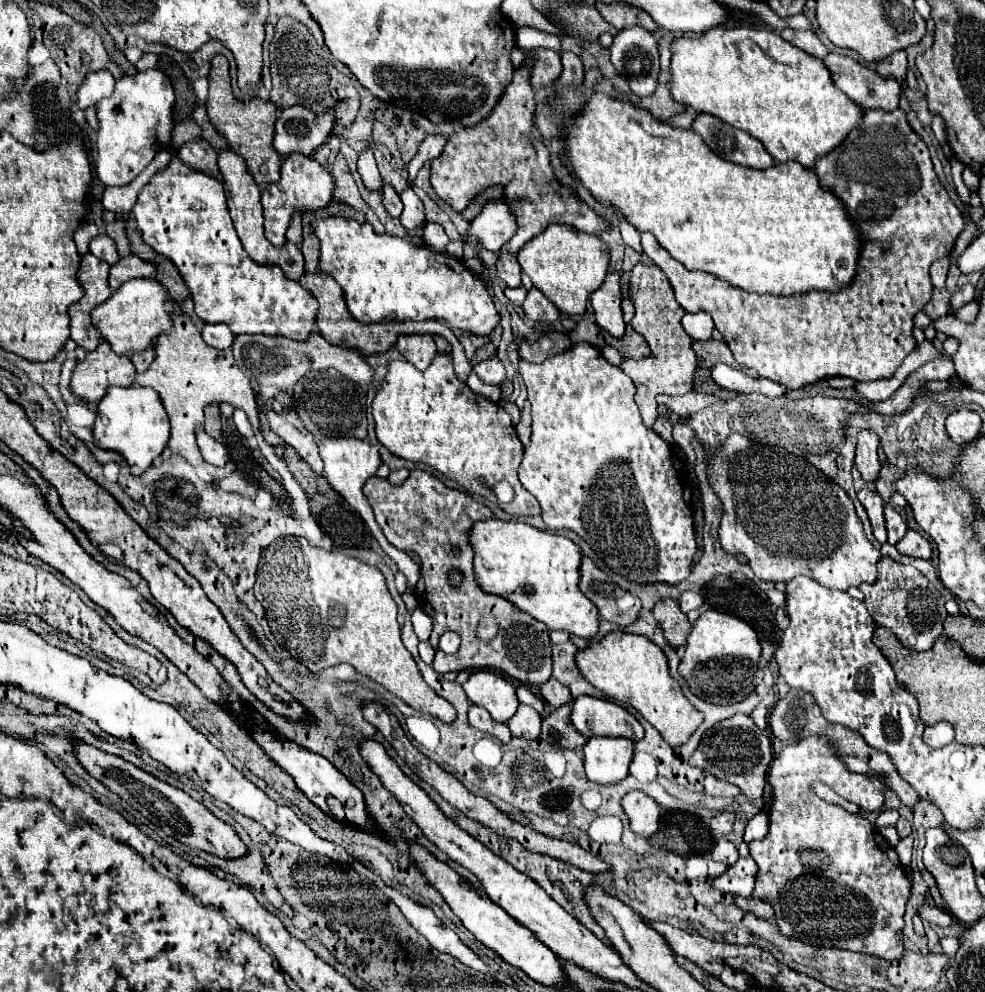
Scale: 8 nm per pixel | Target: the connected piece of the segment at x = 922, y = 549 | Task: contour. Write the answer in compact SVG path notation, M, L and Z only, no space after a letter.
M907 530L907 534L897 542L897 550L905 556L915 556L915 558L925 558L925 560L929 560L933 554L929 540L923 538L915 530Z

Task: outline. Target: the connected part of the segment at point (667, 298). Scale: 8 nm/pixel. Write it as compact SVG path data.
M637 264L631 270L631 282L629 282L629 296L635 304L635 316L631 320L631 326L635 332L639 332L645 342L651 348L651 356L641 360L625 360L621 370L633 380L637 394L635 402L639 406L639 412L643 416L645 426L653 428L657 420L657 394L671 394L671 396L683 396L693 390L693 374L697 370L697 356L693 350L693 338L683 330L681 318L683 308L677 304L673 286L665 278L665 274L657 266Z

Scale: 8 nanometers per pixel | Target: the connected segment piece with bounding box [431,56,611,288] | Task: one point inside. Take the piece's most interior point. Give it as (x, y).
(507, 148)

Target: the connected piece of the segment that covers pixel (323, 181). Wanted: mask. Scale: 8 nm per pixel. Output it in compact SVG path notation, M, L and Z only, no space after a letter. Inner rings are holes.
M289 154L281 166L281 180L277 184L269 184L261 194L263 216L265 216L265 238L273 246L283 246L287 242L285 232L289 228L291 216L295 212L315 212L325 208L335 194L335 178L333 174L321 166L315 158L303 154Z

